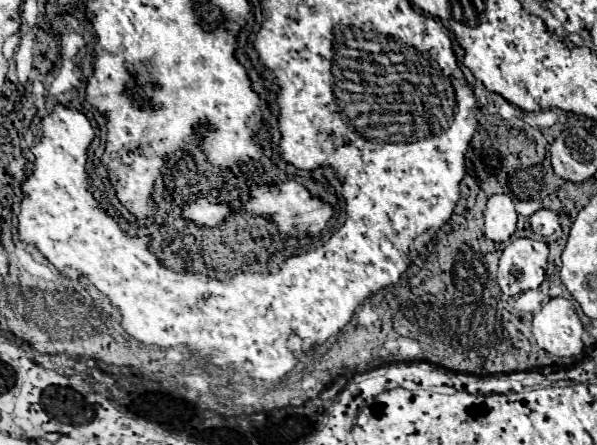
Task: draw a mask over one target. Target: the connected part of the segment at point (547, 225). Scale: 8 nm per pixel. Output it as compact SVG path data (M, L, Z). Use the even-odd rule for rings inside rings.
M538 209L532 217L530 217L530 225L534 229L534 233L538 235L552 235L558 227L560 227L560 217L556 211L552 209Z

